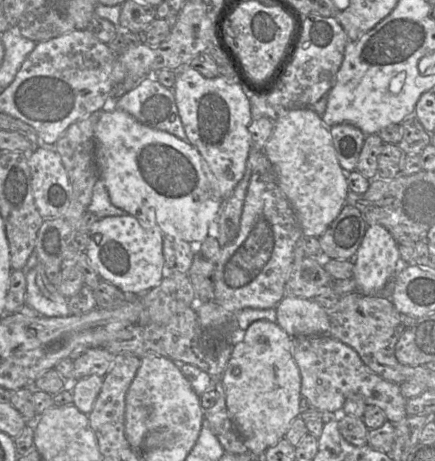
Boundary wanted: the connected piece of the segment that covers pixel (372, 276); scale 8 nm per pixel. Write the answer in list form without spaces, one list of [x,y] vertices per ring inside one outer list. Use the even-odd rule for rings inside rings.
[[[382,225],[369,226],[355,254],[350,259],[353,262],[353,276],[358,291],[364,295],[378,295],[393,275],[397,261],[400,258],[394,236]]]

